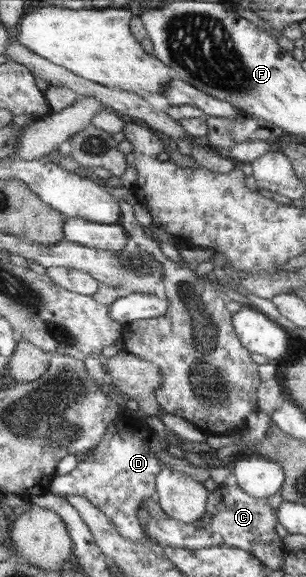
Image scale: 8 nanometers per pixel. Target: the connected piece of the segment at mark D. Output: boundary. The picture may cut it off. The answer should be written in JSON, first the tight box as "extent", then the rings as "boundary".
{"extent":[51,410,168,556],"boundary":[[[125,410],[108,425],[108,434],[96,451],[82,457],[72,474],[55,476],[51,482],[51,493],[63,497],[72,494],[87,497],[93,506],[99,507],[112,519],[120,534],[165,556],[165,547],[148,536],[143,515],[146,515],[148,499],[156,498],[156,480],[163,470],[160,460],[168,448],[168,442],[159,439],[148,428],[142,415]]]}

